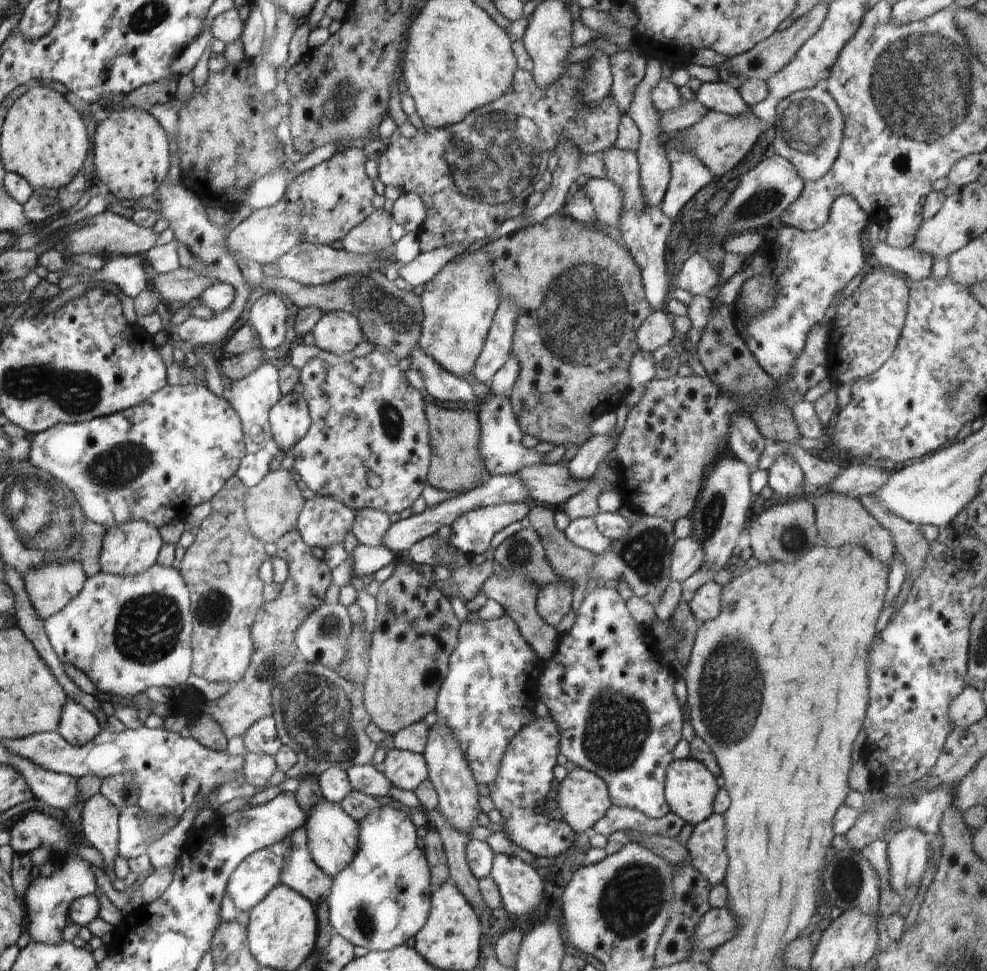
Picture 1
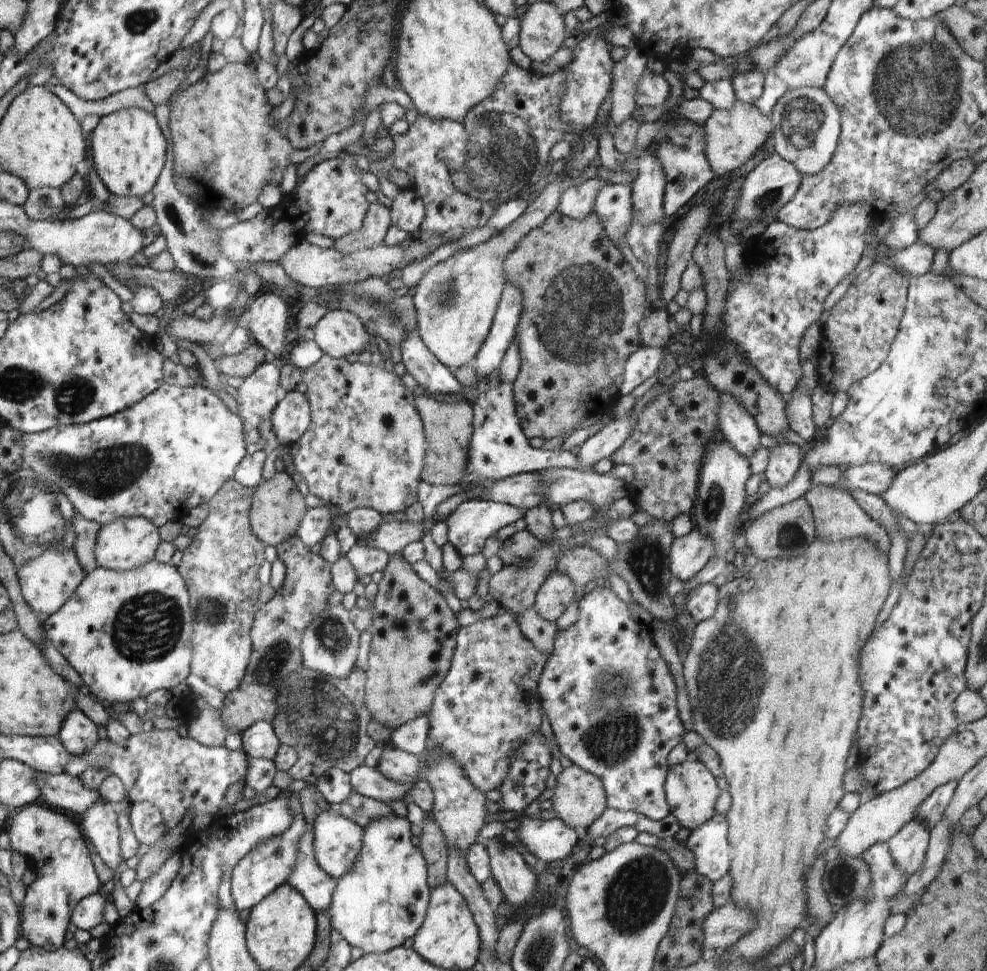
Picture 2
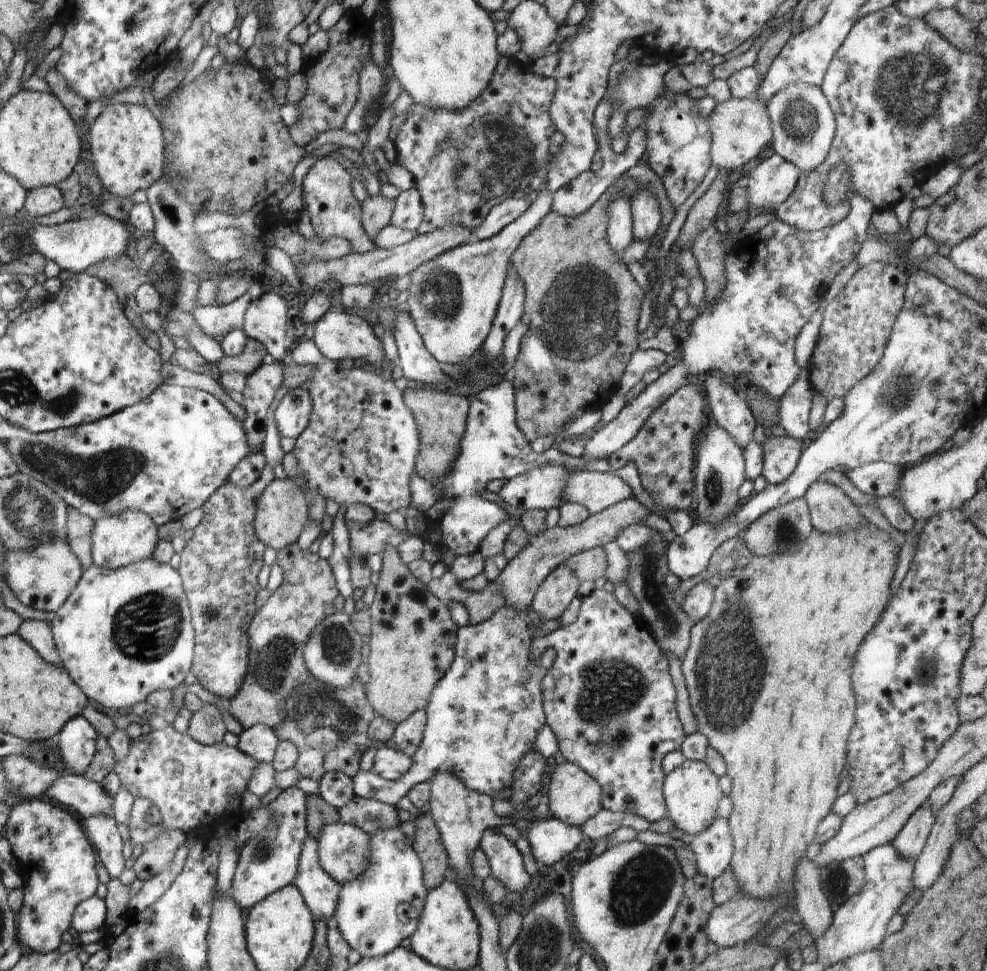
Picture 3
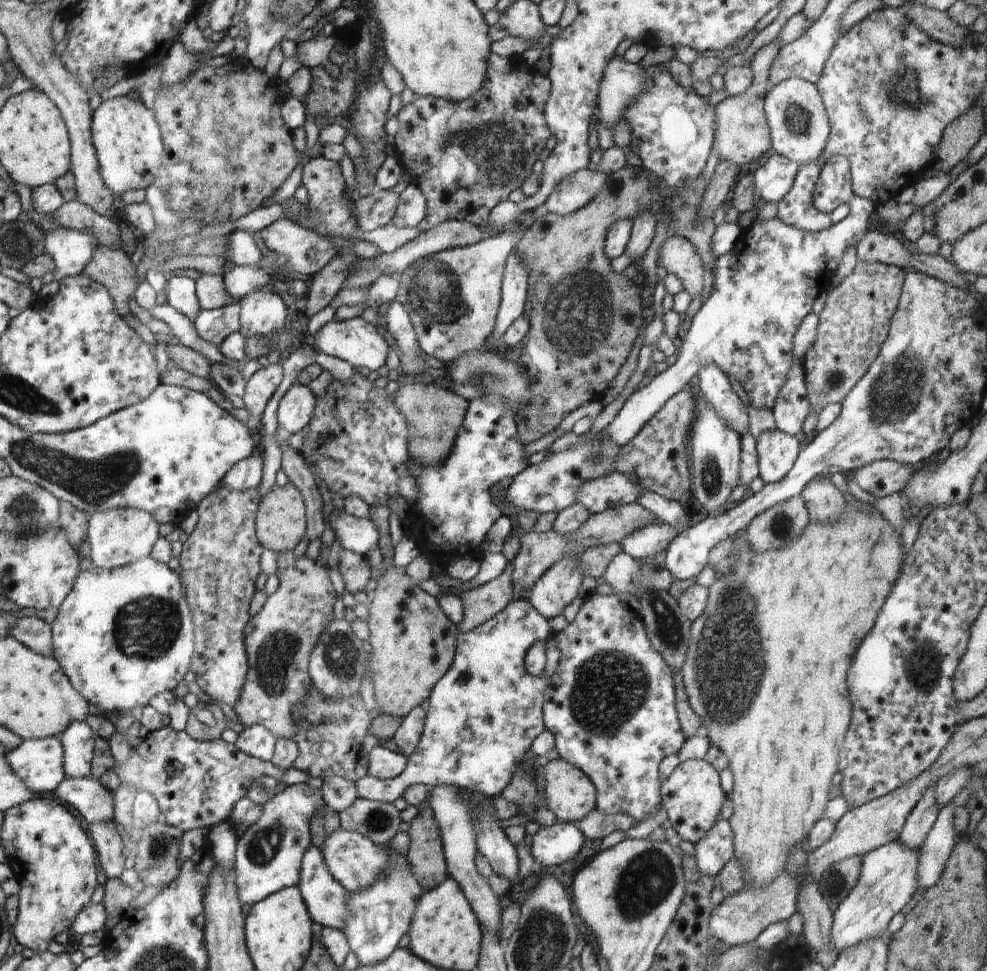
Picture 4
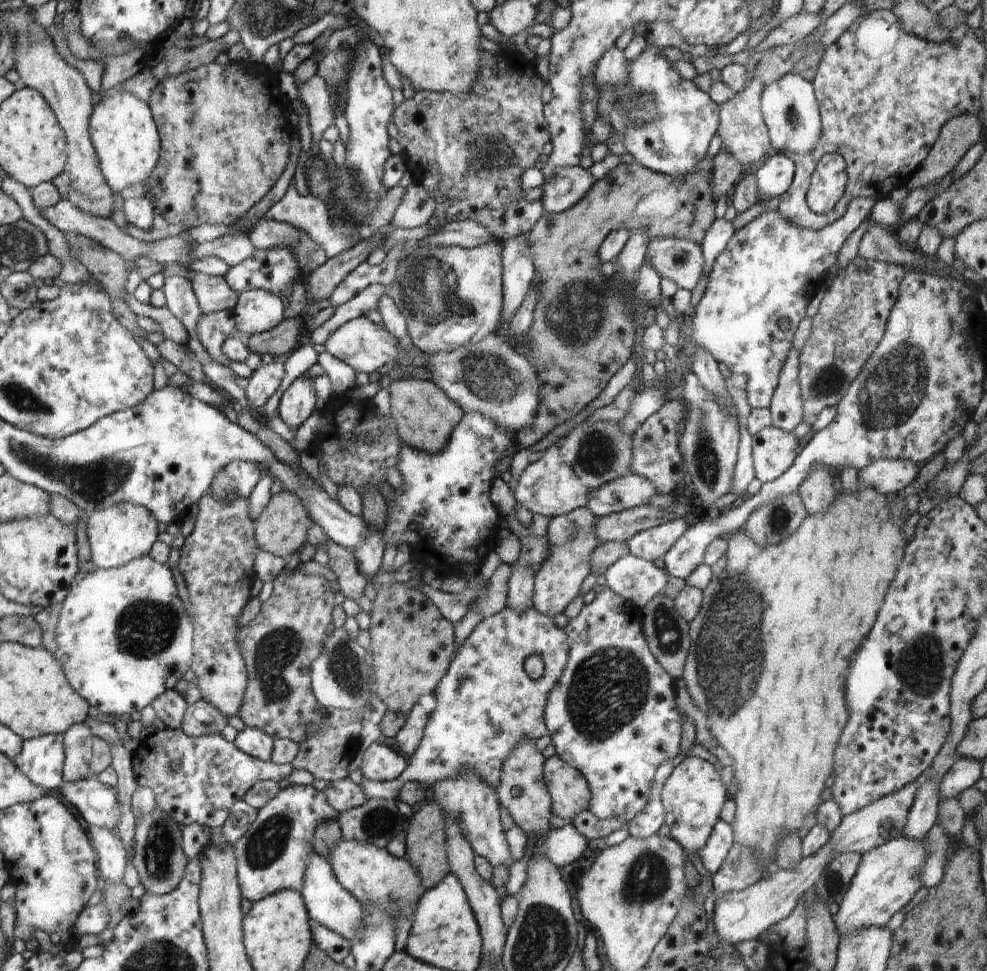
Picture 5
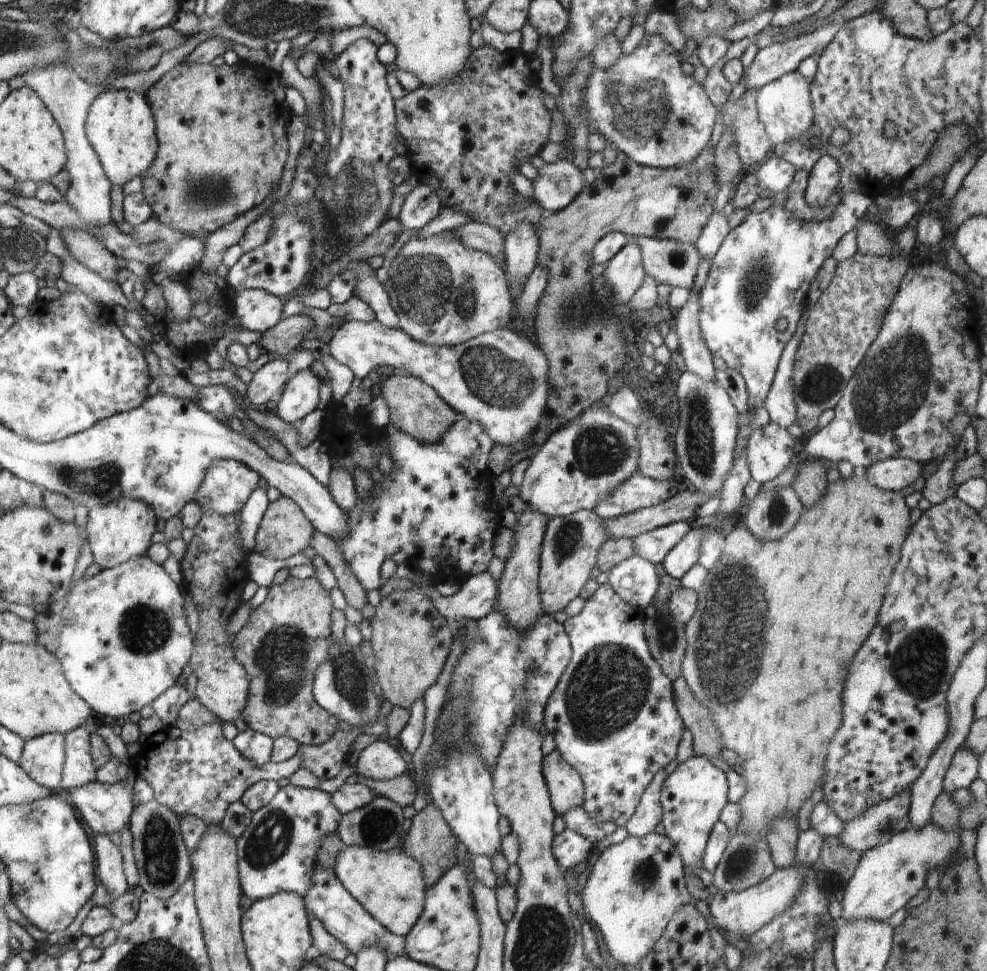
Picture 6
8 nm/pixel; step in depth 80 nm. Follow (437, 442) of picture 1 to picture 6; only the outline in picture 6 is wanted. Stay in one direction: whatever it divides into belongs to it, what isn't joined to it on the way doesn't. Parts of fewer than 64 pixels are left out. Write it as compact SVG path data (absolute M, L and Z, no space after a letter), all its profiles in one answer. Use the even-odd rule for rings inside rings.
M392 374L382 379L381 396L390 411L390 422L403 433L418 439L420 442L432 444L438 442L442 435L458 420L457 412L446 404L438 393L419 378Z

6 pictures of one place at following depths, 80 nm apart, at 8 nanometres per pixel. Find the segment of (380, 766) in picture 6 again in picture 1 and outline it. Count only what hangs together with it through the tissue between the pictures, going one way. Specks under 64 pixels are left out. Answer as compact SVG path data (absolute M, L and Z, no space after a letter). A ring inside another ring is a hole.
M396 748L386 753L380 768L392 786L405 791L413 791L428 774L423 754Z

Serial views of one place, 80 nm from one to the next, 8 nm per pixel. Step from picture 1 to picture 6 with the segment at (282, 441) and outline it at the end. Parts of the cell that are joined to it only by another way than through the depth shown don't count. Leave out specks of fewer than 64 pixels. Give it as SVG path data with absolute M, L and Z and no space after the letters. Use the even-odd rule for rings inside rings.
M310 369L299 370L291 379L287 380L274 414L285 425L300 424L300 420L317 408L321 382L318 376Z

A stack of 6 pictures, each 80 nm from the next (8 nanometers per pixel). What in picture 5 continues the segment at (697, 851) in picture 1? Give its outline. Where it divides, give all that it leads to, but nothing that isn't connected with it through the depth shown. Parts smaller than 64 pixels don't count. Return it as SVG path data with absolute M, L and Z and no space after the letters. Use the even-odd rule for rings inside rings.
M720 819L713 826L707 845L698 853L710 874L714 874L721 867L733 844L733 828L726 821Z

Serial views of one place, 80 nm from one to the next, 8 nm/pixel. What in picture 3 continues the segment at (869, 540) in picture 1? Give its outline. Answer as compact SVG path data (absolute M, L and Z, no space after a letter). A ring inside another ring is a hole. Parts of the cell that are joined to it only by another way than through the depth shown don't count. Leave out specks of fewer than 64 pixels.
M814 481L803 496L806 499L813 528L820 532L842 532L865 525L858 507L829 482Z

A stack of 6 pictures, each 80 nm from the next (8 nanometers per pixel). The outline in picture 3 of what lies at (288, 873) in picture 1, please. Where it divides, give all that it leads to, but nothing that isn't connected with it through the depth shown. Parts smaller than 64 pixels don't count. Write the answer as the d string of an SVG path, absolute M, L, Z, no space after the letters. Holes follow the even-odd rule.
M310 835L304 841L294 885L302 893L315 920L333 925L341 885L319 863L318 841Z

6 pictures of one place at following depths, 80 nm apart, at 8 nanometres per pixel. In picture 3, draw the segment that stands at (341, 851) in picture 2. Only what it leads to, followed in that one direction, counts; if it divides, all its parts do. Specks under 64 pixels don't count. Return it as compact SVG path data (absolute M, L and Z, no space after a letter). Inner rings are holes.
M340 820L321 828L317 841L319 863L338 884L346 885L364 874L371 855L369 834Z

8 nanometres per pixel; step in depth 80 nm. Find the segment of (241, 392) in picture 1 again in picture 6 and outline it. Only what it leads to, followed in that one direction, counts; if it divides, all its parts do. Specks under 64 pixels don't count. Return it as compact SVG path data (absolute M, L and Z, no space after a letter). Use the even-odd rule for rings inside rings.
M271 357L266 364L253 374L246 396L252 404L264 409L264 405L272 396L280 395L288 379L288 358Z

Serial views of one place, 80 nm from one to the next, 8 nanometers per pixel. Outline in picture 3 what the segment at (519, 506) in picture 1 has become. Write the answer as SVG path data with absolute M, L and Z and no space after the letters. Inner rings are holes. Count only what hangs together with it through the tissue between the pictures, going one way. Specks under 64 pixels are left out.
M502 380L497 385L476 392L469 398L469 413L459 444L459 453L447 473L431 482L439 493L440 500L449 498L448 509L441 514L440 544L444 544L456 557L478 552L480 542L492 528L504 520L510 521L505 510L482 497L487 483L494 482L494 479L499 481L500 478L509 480L535 466L554 463L574 471L612 472L606 458L588 460L584 456L572 457L552 447L542 453L534 451L517 425L515 390L512 382Z

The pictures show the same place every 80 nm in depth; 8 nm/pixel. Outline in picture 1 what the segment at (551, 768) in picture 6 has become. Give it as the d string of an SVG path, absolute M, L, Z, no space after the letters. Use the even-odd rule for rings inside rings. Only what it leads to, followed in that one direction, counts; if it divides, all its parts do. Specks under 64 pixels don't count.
M575 767L567 772L566 777L560 783L556 796L558 808L563 814L563 821L570 826L577 835L588 835L593 826L606 814L612 806L606 783L593 772Z

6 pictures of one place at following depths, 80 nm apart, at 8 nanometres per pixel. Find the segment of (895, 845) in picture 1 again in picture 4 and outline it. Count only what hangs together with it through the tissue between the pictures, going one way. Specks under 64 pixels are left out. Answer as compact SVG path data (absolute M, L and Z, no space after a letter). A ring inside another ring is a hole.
M932 784L922 793L921 799L907 816L899 841L909 849L920 850L939 812L940 806L935 799L935 785Z

